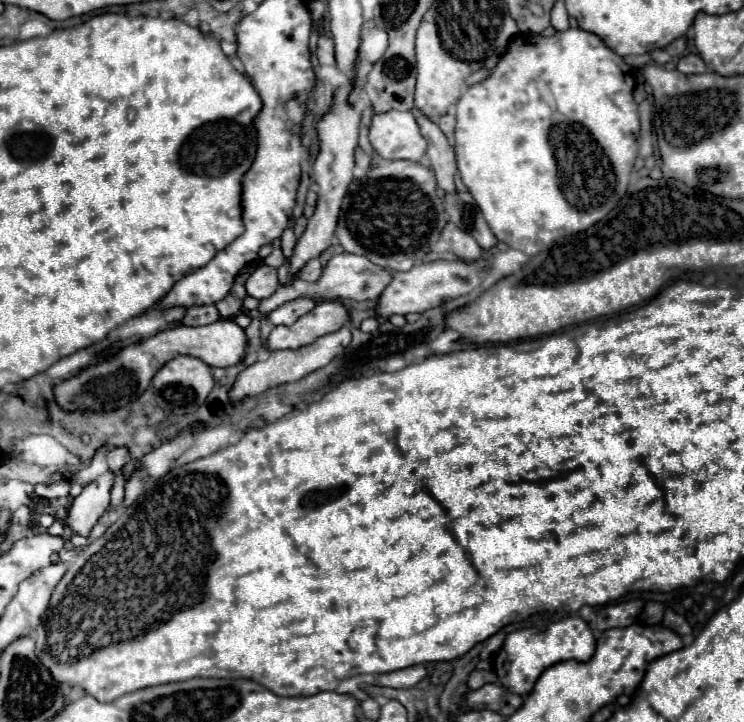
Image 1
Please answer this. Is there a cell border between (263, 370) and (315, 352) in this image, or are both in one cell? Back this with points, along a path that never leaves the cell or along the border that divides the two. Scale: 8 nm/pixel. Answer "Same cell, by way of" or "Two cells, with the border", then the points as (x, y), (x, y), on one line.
Same cell, by way of (289, 362)

